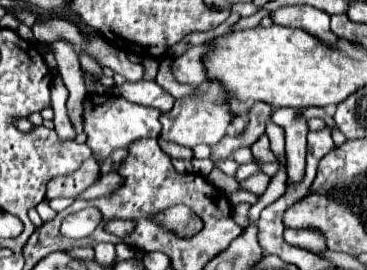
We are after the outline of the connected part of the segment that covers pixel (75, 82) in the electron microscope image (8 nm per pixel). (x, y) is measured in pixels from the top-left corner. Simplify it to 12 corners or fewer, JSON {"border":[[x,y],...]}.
{"border":[[56,42],[58,74],[70,92],[70,120],[76,132],[84,126],[86,98],[80,60],[68,44]]}

